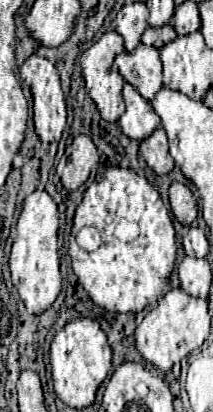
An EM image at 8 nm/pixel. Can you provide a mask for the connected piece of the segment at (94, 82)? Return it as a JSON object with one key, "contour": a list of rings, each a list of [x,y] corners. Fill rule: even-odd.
{"contour":[[[107,31],[97,43],[93,43],[87,51],[83,51],[83,55],[79,57],[81,69],[83,69],[83,79],[85,79],[85,87],[89,97],[93,99],[93,103],[97,105],[97,111],[101,115],[101,119],[105,119],[107,123],[115,123],[119,121],[119,117],[125,111],[123,105],[123,97],[121,97],[121,89],[123,89],[123,77],[113,69],[113,61],[119,53],[123,53],[123,37],[117,31]]]}

